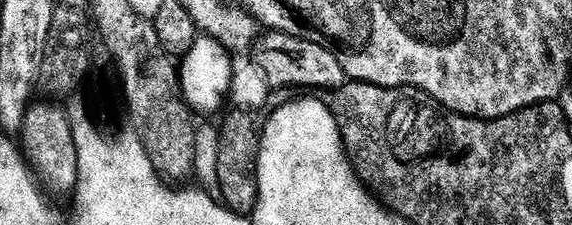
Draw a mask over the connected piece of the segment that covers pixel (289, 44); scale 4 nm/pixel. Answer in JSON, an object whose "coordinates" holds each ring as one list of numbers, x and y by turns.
{"coordinates":[[267,31,253,47,254,61,263,72,269,87,276,88,328,88,335,90,348,80,334,53,325,44,305,36,289,36,283,32]]}

